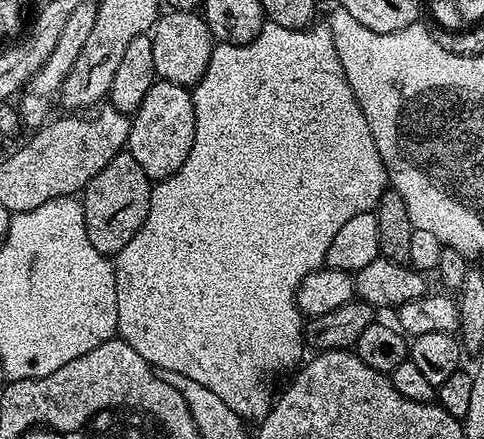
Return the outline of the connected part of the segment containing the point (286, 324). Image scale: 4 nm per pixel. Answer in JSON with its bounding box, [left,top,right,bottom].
[113,22,387,421]

